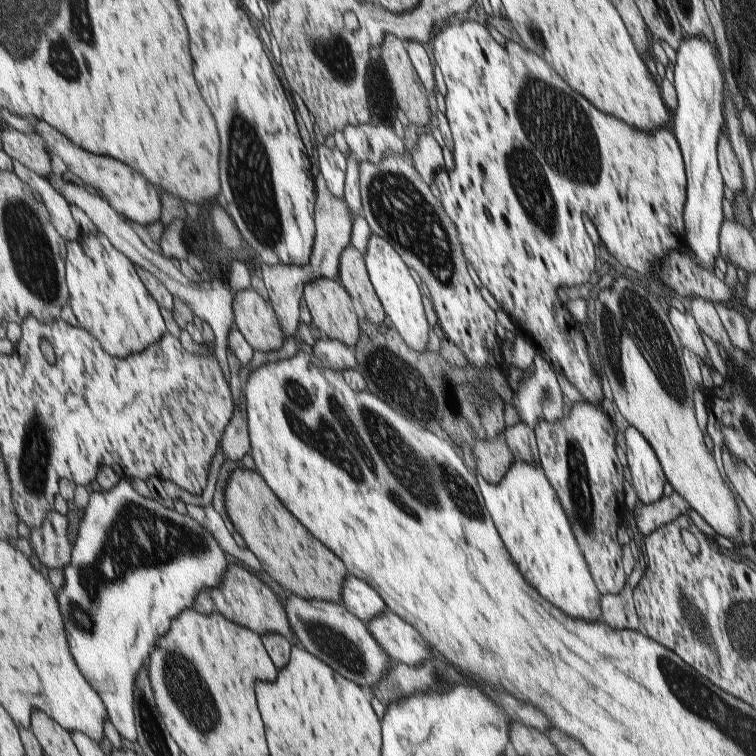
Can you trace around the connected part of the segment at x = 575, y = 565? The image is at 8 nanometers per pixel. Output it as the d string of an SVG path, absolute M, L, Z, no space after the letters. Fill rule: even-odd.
M514 460L500 482L488 483L481 476L479 484L484 506L491 512L491 518L516 566L528 574L528 582L532 582L532 586L536 586L548 602L556 602L564 614L572 614L572 618L584 618L588 622L601 620L600 594L556 492L548 483L539 462Z

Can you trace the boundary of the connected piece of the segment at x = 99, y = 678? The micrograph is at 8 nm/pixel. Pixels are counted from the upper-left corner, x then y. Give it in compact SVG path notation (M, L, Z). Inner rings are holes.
M123 479L113 490L91 494L73 549L72 566L66 570L68 580L60 592L60 602L76 660L91 684L103 696L111 720L125 739L136 744L139 737L134 695L139 672L146 663L150 664L160 638L171 632L175 619L184 610L194 608L205 589L214 590L225 582L229 566L226 550L208 528L204 528L192 516L180 514L178 510L166 508L158 500L142 496L132 486L131 480ZM106 560L114 566L116 576L102 572L102 564Z

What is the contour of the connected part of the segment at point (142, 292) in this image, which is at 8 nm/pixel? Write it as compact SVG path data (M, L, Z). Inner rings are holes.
M86 233L81 238L67 242L67 282L71 290L70 305L74 314L91 334L100 340L107 352L116 357L131 357L133 353L142 353L152 344L162 341L169 332L163 308L140 277L138 266L105 236L99 233Z

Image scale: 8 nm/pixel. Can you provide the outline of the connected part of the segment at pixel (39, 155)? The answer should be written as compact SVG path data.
M6 128L3 131L5 152L15 161L19 160L29 166L34 172L52 178L52 156L44 144L36 144L28 134L18 128Z

